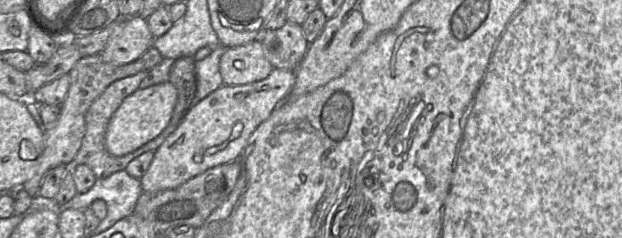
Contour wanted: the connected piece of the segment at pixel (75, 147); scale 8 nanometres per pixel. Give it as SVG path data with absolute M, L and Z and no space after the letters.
M154 46L148 48L138 59L127 64L105 62L100 54L82 57L70 70L70 85L64 102L60 106L60 116L55 124L44 131L44 151L34 175L25 181L23 189L31 196L37 197L45 174L58 165L73 166L73 160L81 146L86 131L85 115L93 103L114 81L149 71L163 60L161 53Z

